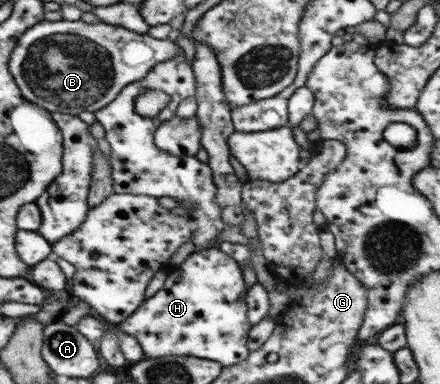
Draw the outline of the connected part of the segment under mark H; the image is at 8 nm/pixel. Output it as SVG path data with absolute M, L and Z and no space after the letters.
M209 248L194 252L181 264L171 267L164 287L156 295L144 299L118 327L137 340L146 358L192 356L216 361L223 367L238 364L249 356L247 343L251 325L248 322L247 290L244 285L240 265L221 249Z

